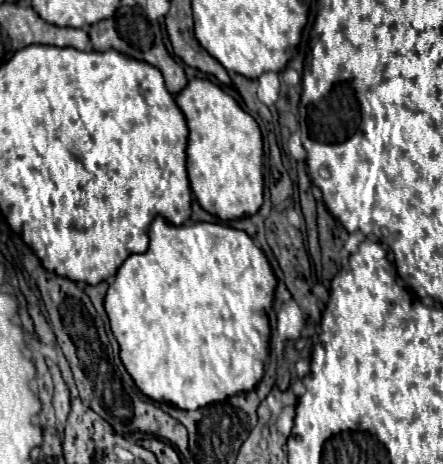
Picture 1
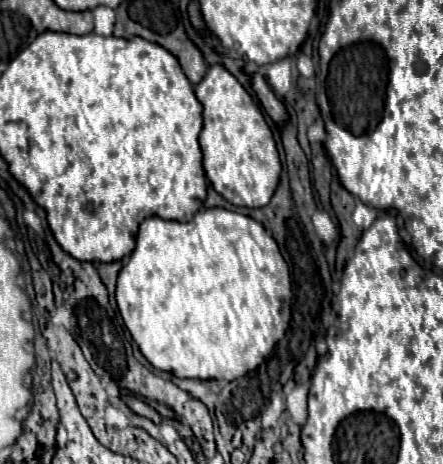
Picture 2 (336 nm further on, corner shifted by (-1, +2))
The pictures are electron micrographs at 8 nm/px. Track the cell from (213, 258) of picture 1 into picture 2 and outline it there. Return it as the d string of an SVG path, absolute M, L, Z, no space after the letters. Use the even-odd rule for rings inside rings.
M203 208L193 216L189 222L177 222L177 220L163 220L163 218L147 218L141 222L139 232L137 232L137 246L131 252L127 264L119 272L117 280L117 308L119 314L131 332L133 340L137 342L141 354L157 368L171 372L177 378L197 378L197 380L227 380L231 382L233 378L239 378L241 374L247 374L249 370L255 370L259 364L267 360L275 350L275 344L283 340L285 332L290 327L292 316L291 302L291 276L277 242L273 244L273 238L265 232L265 228L255 222L249 216L243 216L239 212L231 212L225 208Z

